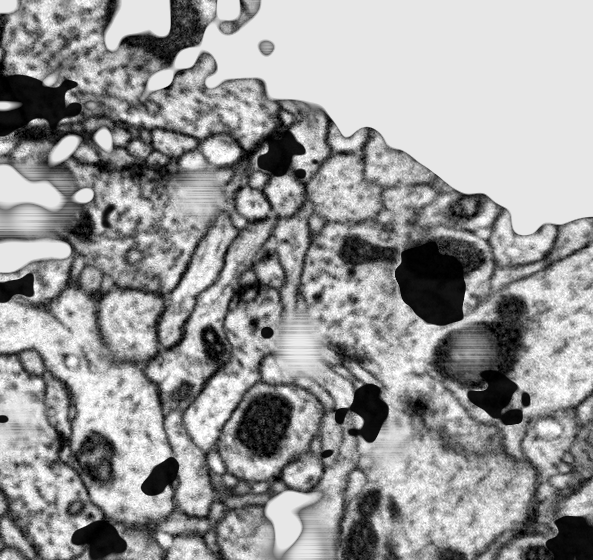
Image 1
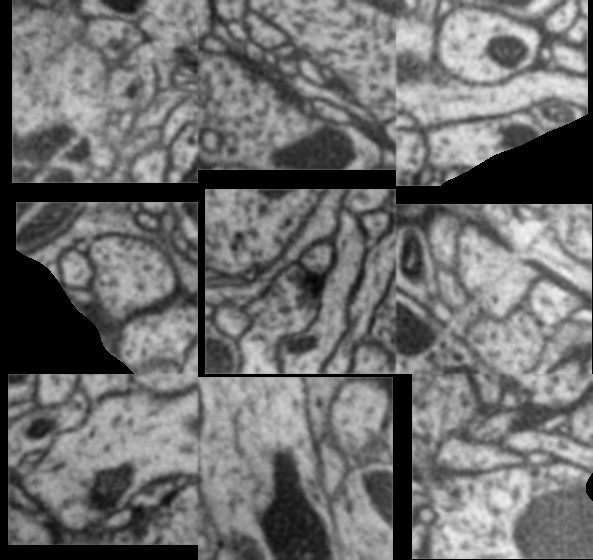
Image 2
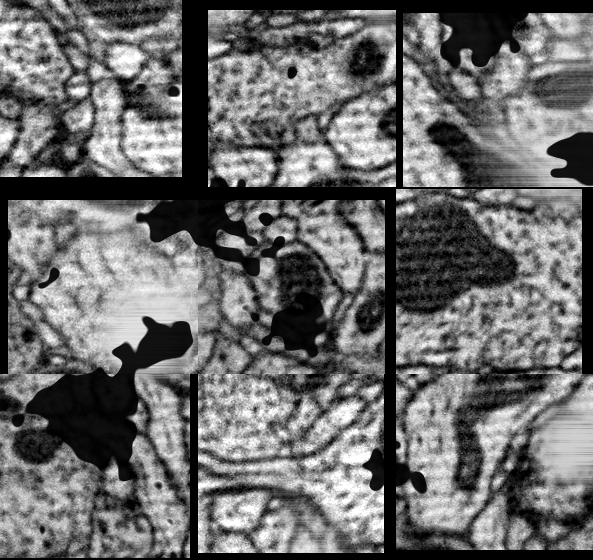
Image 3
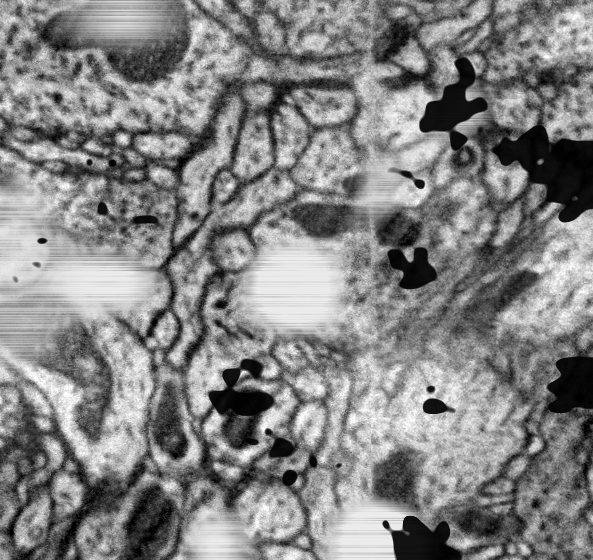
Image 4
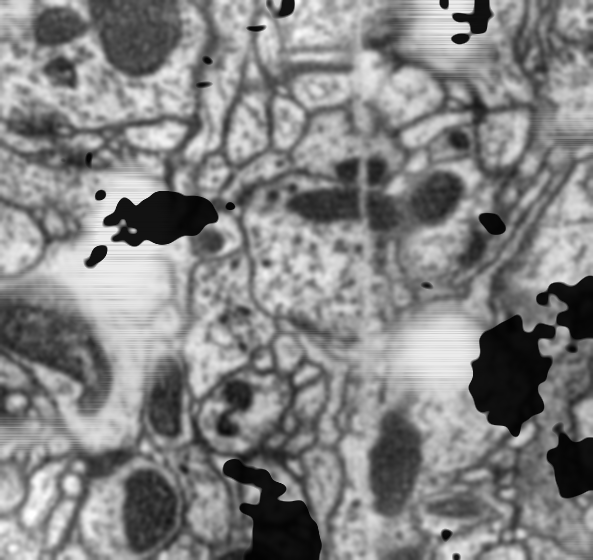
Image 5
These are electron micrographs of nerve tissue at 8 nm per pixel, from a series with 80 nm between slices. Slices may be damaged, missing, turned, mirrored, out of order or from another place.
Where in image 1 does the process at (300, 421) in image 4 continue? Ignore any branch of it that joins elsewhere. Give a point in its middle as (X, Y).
(303, 474)

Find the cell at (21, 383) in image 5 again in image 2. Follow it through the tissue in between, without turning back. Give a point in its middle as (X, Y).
(497, 144)

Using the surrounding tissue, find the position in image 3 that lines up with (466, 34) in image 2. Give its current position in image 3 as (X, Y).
(355, 136)

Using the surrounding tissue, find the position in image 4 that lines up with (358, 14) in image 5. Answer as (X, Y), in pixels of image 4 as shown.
(369, 26)

